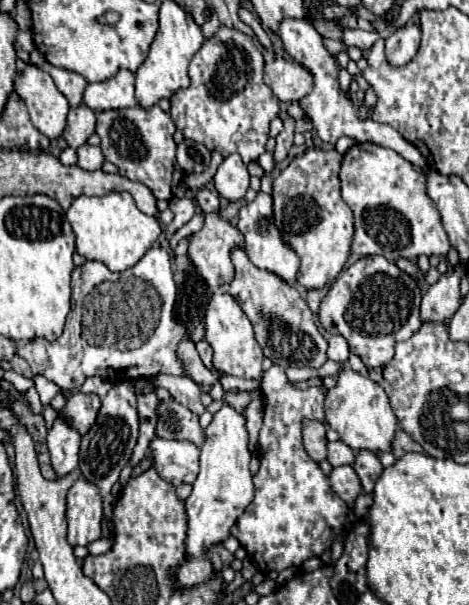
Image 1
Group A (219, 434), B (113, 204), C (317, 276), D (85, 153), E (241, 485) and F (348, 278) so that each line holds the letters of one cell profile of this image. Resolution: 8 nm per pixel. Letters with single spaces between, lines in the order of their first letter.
A E
B
C
D
F

